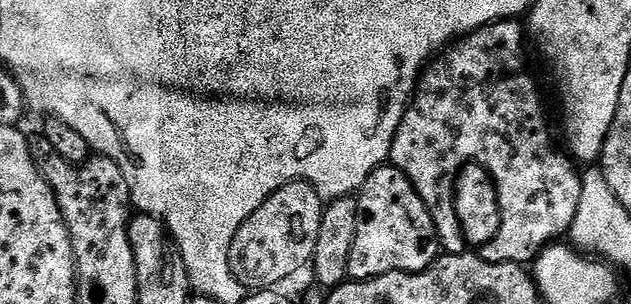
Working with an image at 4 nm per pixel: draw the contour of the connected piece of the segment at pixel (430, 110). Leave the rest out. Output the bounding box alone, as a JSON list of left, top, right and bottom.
[390,19,583,265]

